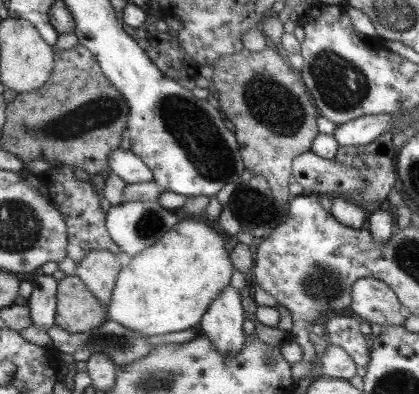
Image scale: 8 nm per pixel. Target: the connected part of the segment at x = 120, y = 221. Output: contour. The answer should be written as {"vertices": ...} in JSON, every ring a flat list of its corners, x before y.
{"vertices":[[157,200,151,201,125,201,112,206,107,211,107,226,110,237,121,247,121,252,133,258,146,248,151,248,160,238,163,238,179,221,176,212,164,209]]}

